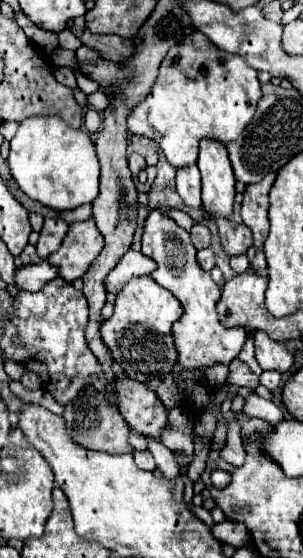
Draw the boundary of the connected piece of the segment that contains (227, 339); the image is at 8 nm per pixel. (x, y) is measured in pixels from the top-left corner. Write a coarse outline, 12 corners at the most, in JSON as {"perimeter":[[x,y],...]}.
{"perimeter":[[152,209],[142,253],[184,309],[172,327],[180,369],[234,361],[246,329],[216,315],[220,287],[188,231]]}

